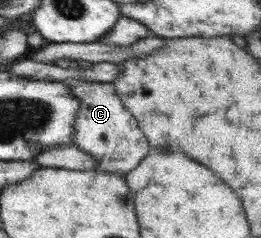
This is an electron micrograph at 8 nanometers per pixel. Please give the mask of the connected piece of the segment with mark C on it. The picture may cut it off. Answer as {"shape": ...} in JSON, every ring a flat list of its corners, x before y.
{"shape":[[87,79,65,80,73,96,80,100,74,124,72,144,98,160,99,170,124,176,151,152,148,138,139,128,137,119,125,108,112,83]]}

